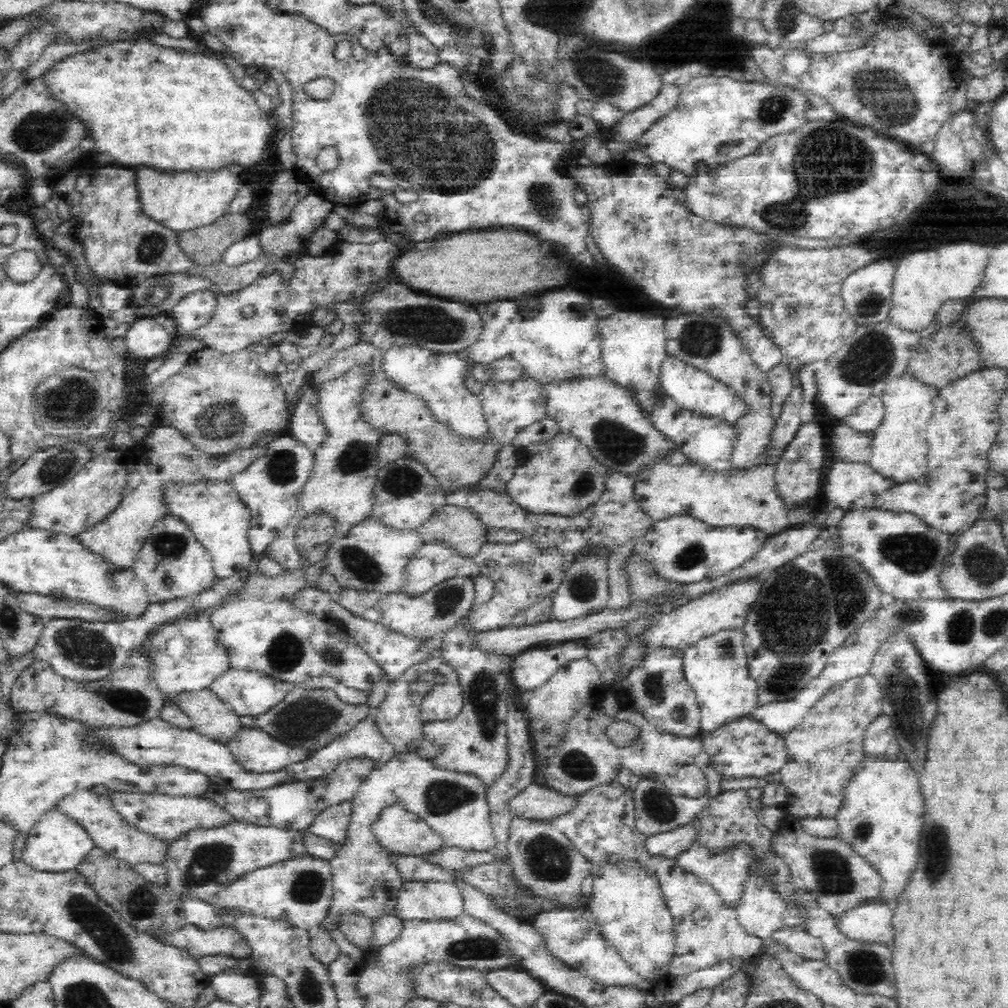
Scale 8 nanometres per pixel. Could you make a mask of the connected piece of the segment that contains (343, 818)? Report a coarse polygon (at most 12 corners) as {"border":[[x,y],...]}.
{"border":[[350,803],[327,804],[310,829],[332,839],[344,839]]}

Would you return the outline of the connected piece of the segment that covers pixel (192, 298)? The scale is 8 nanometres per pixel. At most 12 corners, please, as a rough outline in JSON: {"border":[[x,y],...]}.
{"border":[[208,290],[186,295],[169,314],[178,330],[204,324],[215,305]]}

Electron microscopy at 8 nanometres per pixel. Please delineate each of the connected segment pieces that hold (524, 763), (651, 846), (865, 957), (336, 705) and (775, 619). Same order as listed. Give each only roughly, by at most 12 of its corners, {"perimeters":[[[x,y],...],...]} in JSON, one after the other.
{"perimeters":[[[508,705],[507,759],[487,786],[494,852],[507,856],[508,803],[531,783],[534,770],[523,712]],[[696,817],[670,832],[648,835],[652,855],[677,859],[702,836]],[[808,897],[823,960],[858,991],[896,996],[891,944],[840,935]],[[295,684],[240,716],[306,759],[366,713],[330,686]],[[840,534],[742,625],[757,706],[795,700],[884,604]]]}

